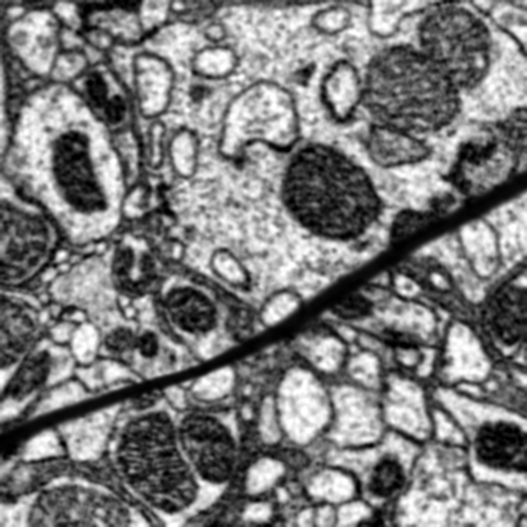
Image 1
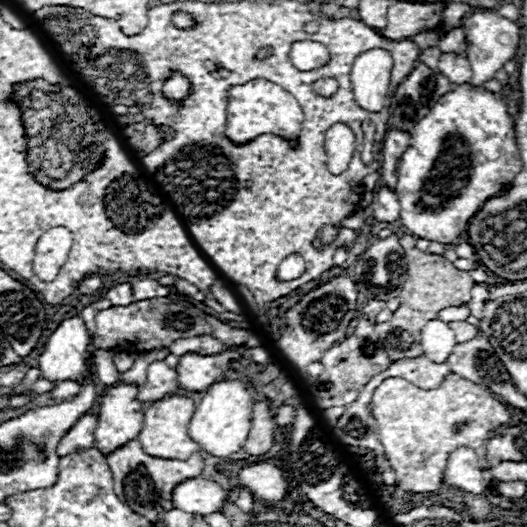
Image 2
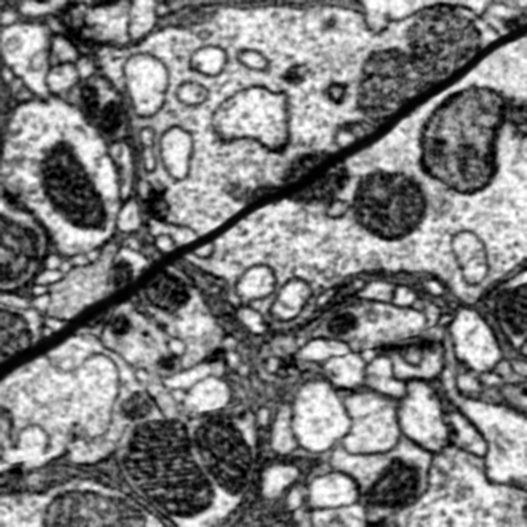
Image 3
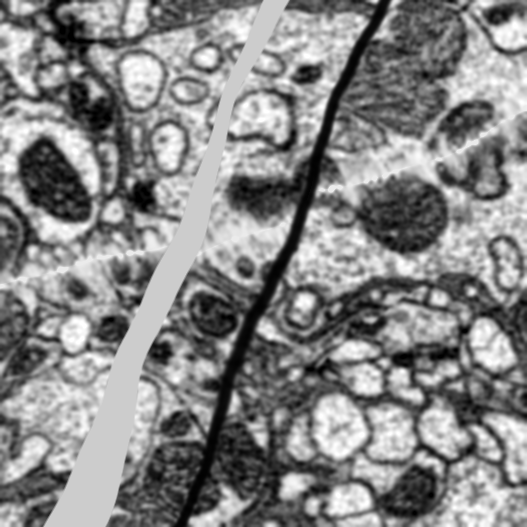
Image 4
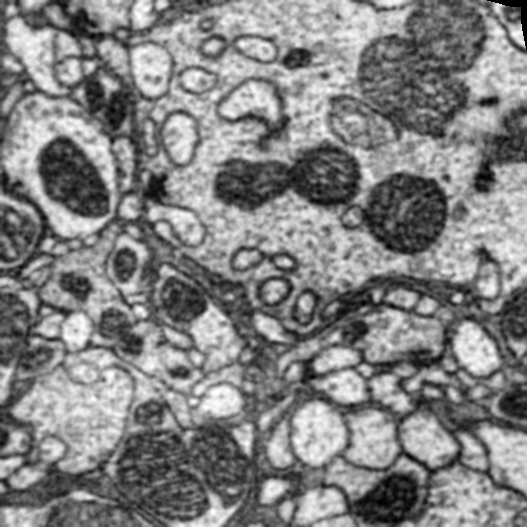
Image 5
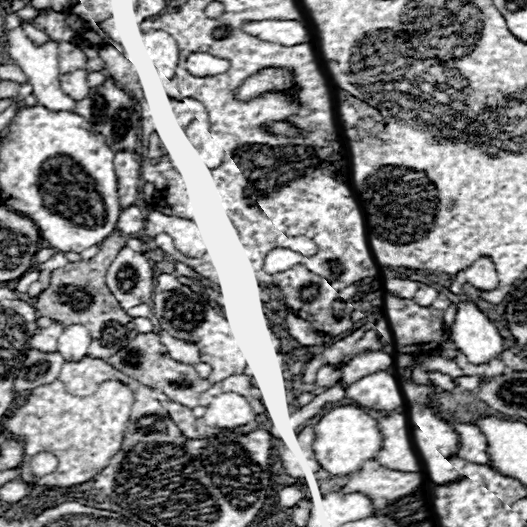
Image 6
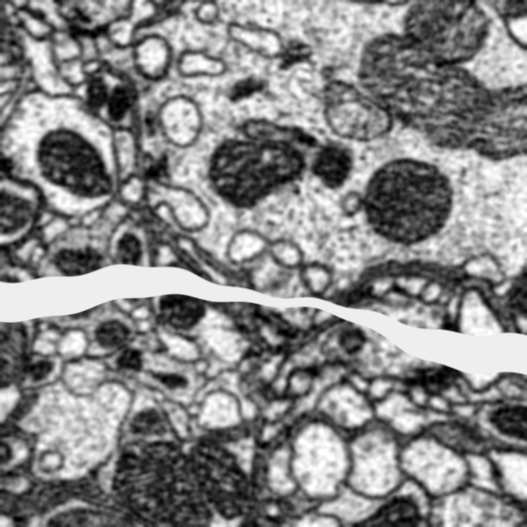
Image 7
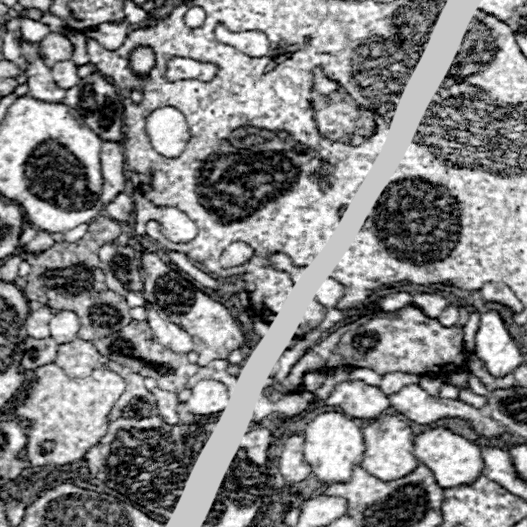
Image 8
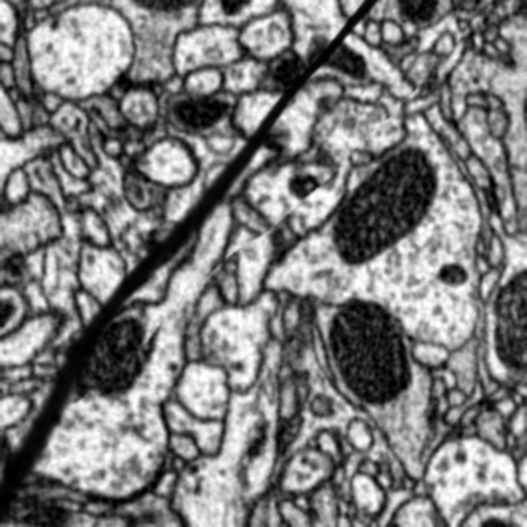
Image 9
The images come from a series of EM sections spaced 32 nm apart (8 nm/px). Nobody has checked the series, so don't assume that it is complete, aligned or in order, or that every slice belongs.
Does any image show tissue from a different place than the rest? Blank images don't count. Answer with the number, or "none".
9

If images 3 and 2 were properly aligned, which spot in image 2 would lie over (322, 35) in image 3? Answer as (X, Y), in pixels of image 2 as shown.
(188, 32)

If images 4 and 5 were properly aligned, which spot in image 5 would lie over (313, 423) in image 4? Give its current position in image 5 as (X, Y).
(292, 428)

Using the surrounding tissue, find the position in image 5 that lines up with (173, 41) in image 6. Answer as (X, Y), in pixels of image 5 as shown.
(166, 54)

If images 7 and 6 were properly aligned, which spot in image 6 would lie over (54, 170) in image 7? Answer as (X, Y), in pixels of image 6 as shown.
(50, 202)

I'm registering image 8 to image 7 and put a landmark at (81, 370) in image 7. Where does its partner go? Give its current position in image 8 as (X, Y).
(75, 354)

